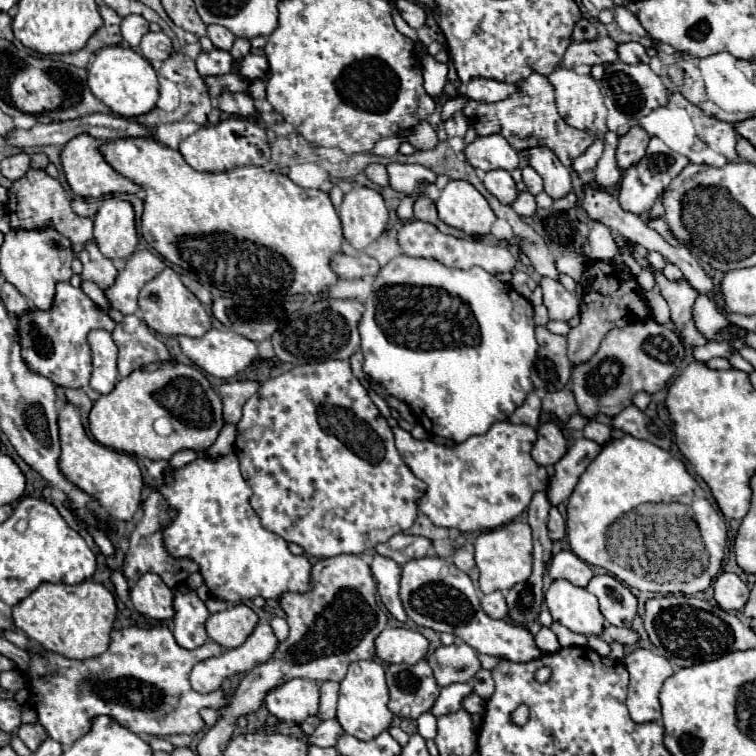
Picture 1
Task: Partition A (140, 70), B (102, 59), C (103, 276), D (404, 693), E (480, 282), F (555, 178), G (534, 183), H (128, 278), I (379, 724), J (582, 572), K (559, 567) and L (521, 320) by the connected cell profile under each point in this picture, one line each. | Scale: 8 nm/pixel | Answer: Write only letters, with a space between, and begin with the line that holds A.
A B
C
D
E L
F
G
H
I
J K

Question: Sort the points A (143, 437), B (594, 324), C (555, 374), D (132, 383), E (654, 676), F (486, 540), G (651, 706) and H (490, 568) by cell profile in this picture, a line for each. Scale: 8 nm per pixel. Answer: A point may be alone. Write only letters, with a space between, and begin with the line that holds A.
A D
B
C
E G
F H

